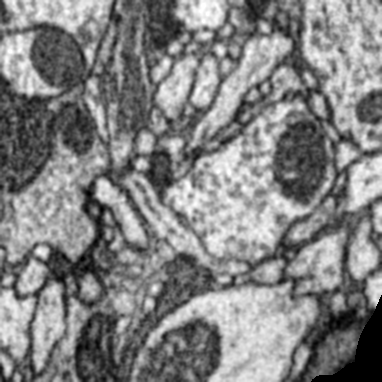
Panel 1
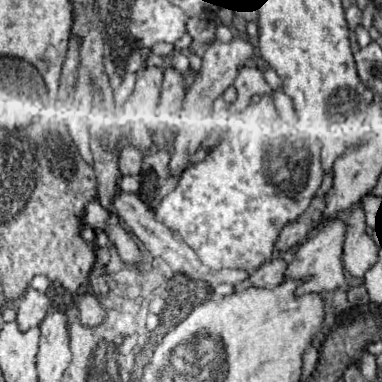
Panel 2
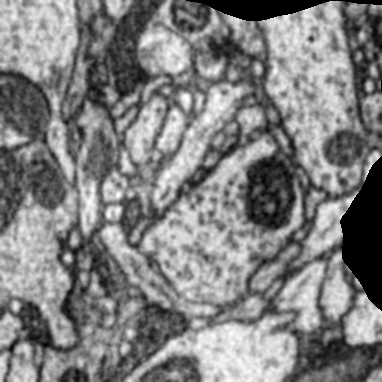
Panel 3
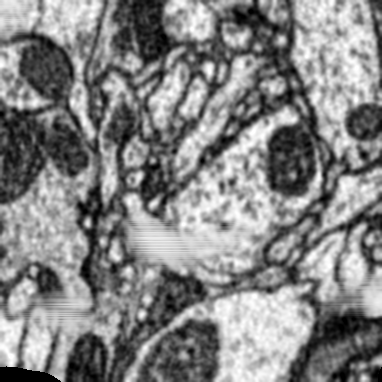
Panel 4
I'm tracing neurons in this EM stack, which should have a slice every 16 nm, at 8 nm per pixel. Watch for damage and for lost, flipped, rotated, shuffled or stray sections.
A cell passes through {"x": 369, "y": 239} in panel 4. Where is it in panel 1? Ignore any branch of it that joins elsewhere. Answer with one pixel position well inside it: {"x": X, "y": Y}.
{"x": 381, "y": 214}

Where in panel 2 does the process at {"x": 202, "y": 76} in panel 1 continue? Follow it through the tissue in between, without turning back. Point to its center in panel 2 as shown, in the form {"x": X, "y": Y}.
{"x": 172, "y": 93}

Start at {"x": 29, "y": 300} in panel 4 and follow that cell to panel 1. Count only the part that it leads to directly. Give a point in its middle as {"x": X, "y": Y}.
{"x": 35, "y": 274}

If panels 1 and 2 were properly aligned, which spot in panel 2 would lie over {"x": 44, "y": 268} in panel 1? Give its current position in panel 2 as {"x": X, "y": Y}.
{"x": 44, "y": 297}

